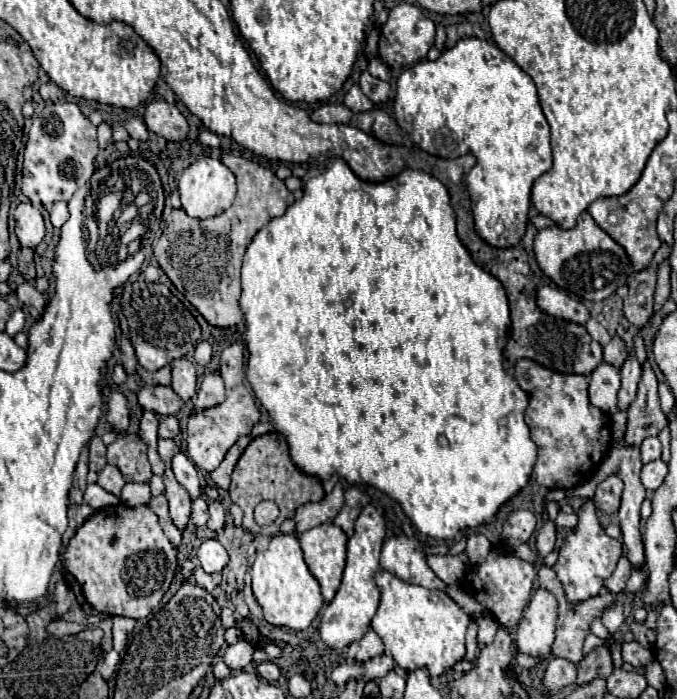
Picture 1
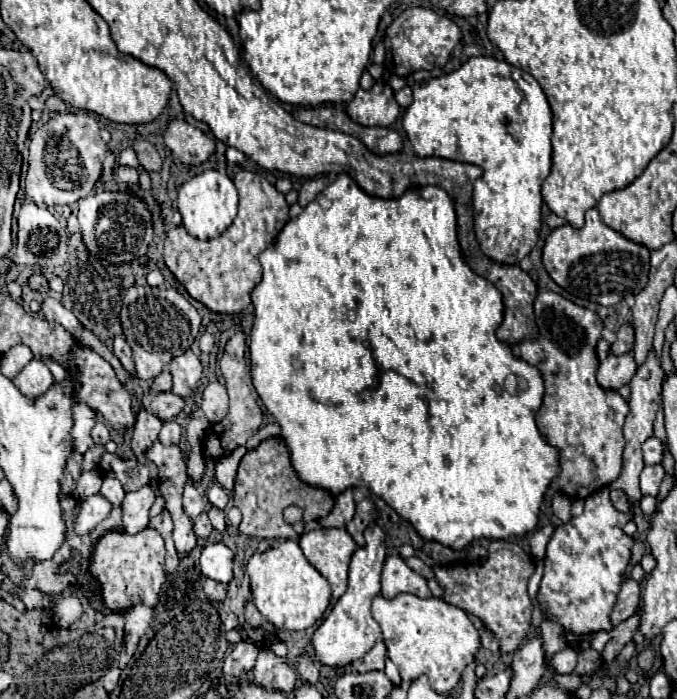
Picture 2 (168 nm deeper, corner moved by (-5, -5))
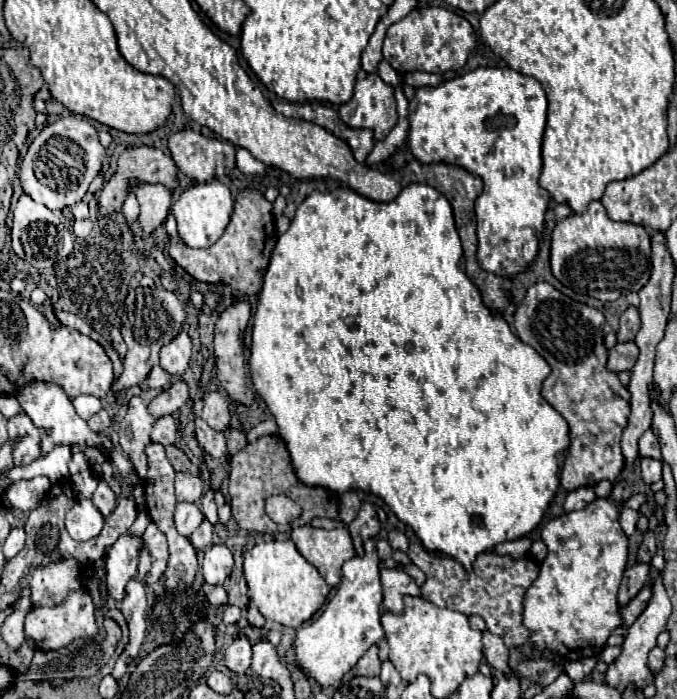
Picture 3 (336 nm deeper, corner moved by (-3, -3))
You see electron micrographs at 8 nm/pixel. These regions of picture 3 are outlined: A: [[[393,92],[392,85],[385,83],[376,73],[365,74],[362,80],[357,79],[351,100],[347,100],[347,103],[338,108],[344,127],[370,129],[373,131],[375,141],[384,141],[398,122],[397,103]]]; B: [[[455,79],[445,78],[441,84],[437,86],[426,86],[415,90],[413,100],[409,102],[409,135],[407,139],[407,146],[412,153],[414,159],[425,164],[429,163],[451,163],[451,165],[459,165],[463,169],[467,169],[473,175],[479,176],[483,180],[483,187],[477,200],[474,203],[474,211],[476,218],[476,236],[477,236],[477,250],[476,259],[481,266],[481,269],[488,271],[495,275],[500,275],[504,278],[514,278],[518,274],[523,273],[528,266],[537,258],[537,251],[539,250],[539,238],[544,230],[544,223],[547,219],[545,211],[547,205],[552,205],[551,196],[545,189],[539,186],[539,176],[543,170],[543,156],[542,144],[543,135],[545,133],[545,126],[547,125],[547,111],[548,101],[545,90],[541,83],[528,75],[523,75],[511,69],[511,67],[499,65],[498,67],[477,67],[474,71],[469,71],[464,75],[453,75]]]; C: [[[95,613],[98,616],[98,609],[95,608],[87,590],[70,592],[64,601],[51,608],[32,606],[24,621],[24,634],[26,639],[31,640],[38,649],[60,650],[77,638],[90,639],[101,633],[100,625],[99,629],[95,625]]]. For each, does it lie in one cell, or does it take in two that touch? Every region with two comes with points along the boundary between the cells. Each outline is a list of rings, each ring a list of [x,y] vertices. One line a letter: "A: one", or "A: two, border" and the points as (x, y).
A: one
B: one
C: one

